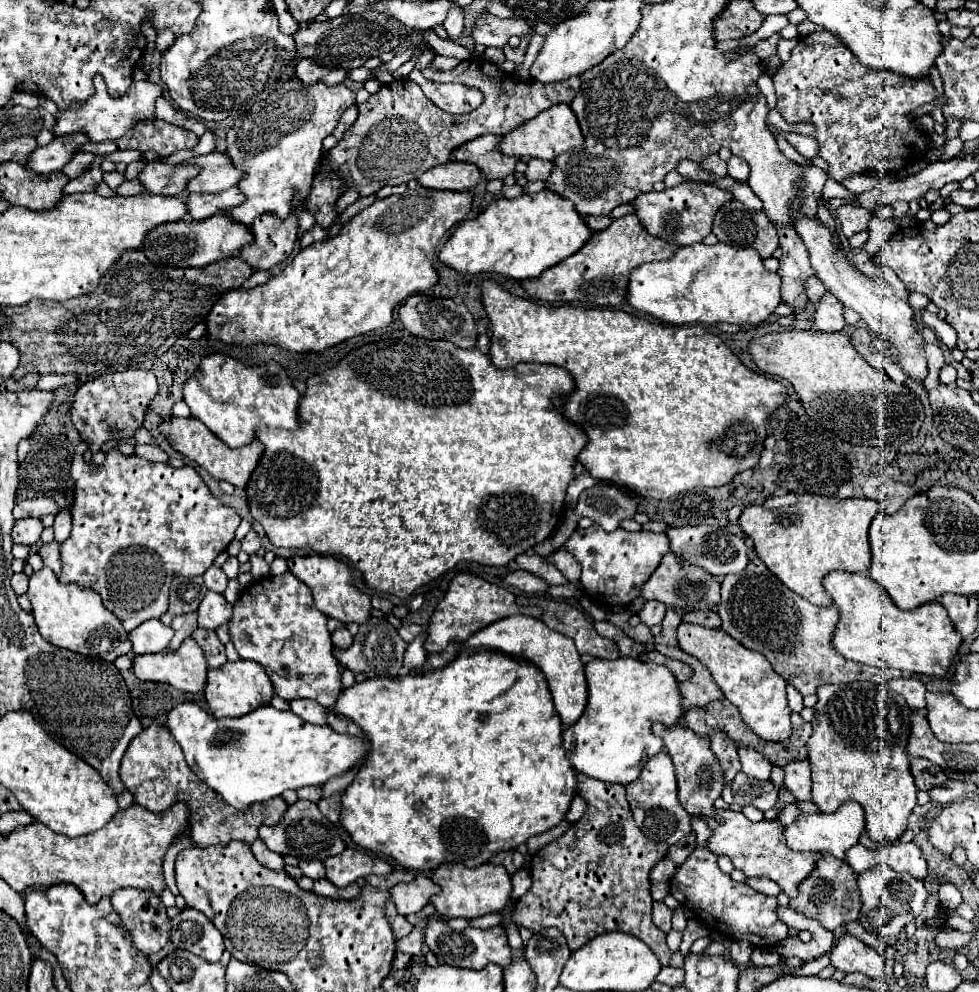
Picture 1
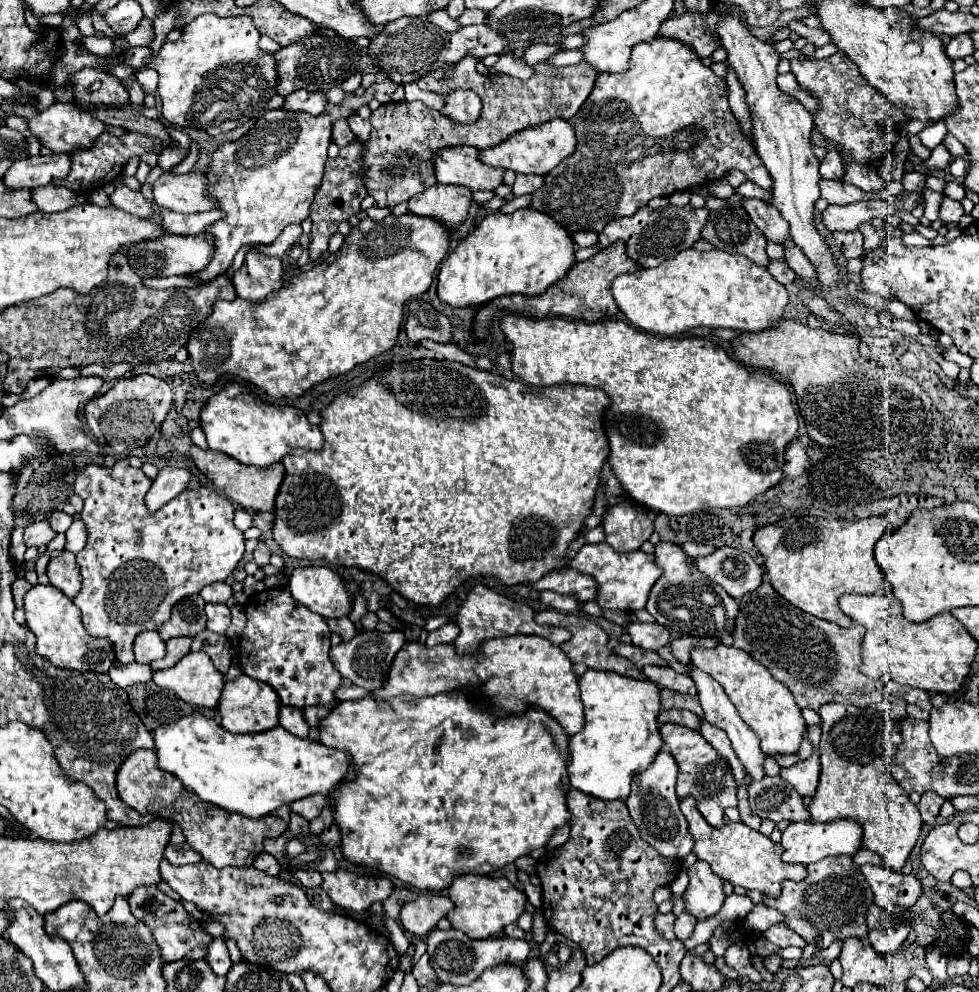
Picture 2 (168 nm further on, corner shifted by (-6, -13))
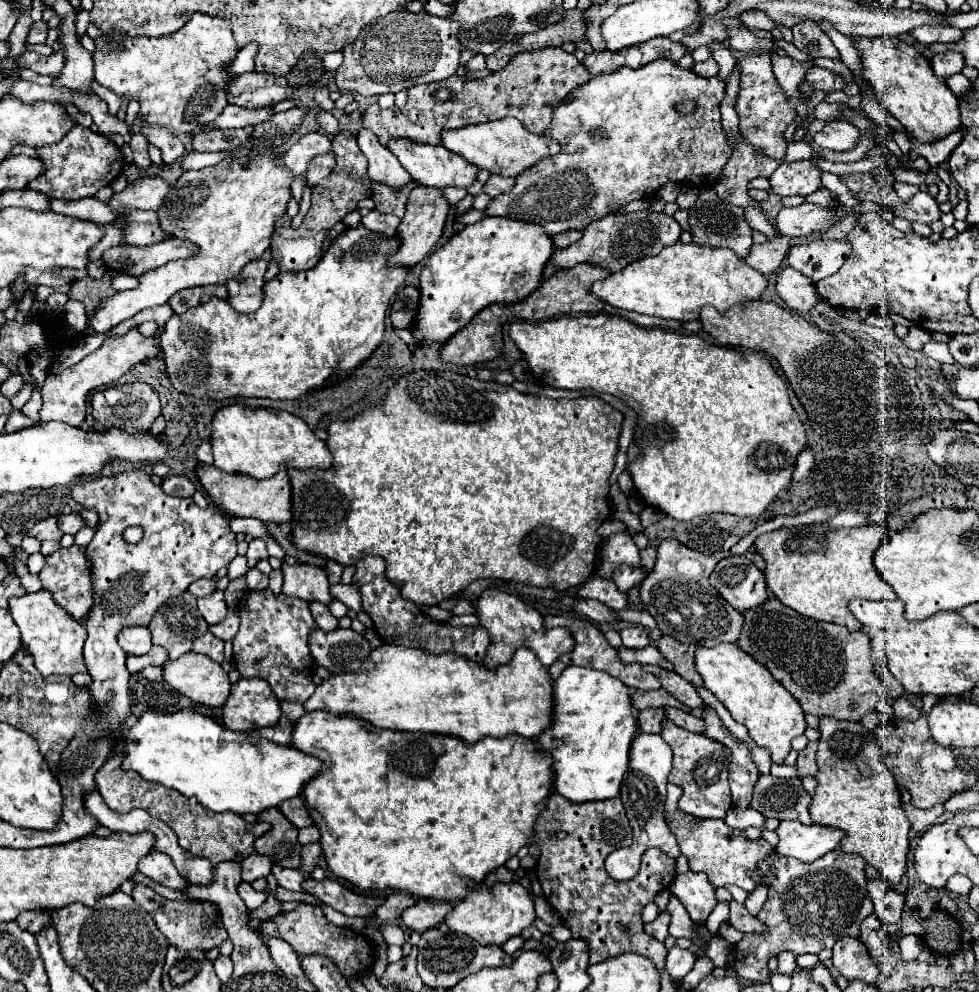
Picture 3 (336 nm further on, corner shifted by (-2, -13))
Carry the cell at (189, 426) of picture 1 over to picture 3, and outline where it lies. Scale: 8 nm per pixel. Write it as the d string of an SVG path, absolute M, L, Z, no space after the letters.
M199 463L197 477L211 501L231 517L255 517L263 523L291 521L291 485L287 471L279 471L271 479L247 479L247 475L227 475L215 465Z

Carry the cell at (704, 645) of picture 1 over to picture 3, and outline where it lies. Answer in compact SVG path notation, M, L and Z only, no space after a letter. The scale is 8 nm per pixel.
M723 643L713 649L699 647L695 655L695 669L703 677L705 687L729 709L733 719L747 727L753 741L759 747L769 749L773 763L783 763L791 751L791 739L803 735L807 727L795 697L781 687L761 663L735 643Z

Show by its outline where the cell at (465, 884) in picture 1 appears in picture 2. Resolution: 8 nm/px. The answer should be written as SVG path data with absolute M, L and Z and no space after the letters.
M461 875L449 887L449 897L455 903L455 909L447 915L447 919L455 929L461 929L471 939L489 939L501 933L525 913L527 905L525 893L511 885L505 877L491 879L485 875Z

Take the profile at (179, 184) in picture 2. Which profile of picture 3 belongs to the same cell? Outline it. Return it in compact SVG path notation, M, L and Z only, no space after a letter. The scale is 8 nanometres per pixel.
M145 177L115 193L109 201L113 209L153 209L157 211L167 197L171 185L161 177Z

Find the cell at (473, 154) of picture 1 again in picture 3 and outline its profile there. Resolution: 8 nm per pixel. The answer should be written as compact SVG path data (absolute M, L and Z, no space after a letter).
M393 139L387 147L401 161L401 165L411 173L411 177L417 179L425 187L437 187L437 189L463 187L467 189L469 185L473 185L473 181L477 179L477 173L481 171L477 167L471 167L471 163L467 163L461 155L453 155L453 151L447 151L441 145L413 143L409 139Z

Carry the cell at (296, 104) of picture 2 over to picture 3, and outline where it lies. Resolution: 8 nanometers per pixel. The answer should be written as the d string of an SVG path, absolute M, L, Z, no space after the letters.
M229 105L225 107L225 111L217 117L217 121L213 121L211 125L217 129L233 129L233 127L245 127L245 125L255 125L255 123L263 123L267 119L271 119L275 115L273 107L263 107L259 111L247 111L245 107L235 107Z

